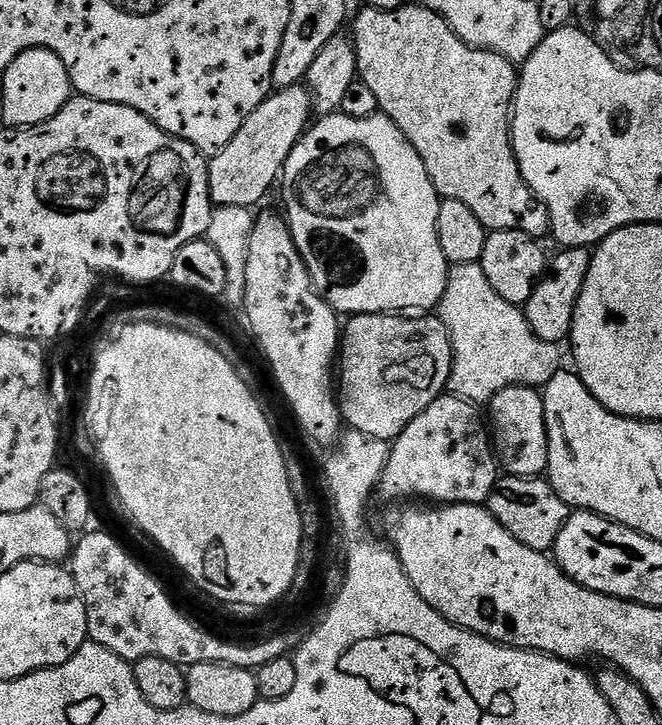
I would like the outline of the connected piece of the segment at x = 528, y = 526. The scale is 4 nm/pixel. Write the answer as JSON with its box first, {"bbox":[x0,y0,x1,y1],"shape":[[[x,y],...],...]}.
{"bbox":[486,475,570,554],"shape":[[[501,475],[486,507],[499,524],[506,526],[506,530],[510,530],[510,534],[514,534],[518,542],[522,542],[522,546],[530,546],[530,550],[545,554],[555,549],[558,530],[566,526],[570,515],[568,503],[553,490],[547,479],[531,476]]]}

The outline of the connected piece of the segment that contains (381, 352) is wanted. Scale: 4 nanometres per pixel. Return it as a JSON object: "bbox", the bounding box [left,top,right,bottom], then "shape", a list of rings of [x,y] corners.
{"bbox":[338,315,451,440],"shape":[[[349,315],[338,353],[338,403],[343,423],[375,440],[397,440],[426,406],[445,395],[451,368],[451,340],[435,315]]]}

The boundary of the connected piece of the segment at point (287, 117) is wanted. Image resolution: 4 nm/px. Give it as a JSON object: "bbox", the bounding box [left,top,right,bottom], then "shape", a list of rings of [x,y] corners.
{"bbox":[208,84,313,209],"shape":[[[295,84],[289,88],[273,91],[246,122],[242,122],[242,130],[230,138],[230,142],[221,152],[215,153],[208,160],[208,185],[210,186],[210,198],[217,208],[222,206],[242,206],[243,208],[255,209],[256,203],[271,190],[277,187],[281,179],[286,158],[290,158],[290,150],[304,137],[304,133],[310,127],[313,119],[312,94],[304,84]]]}

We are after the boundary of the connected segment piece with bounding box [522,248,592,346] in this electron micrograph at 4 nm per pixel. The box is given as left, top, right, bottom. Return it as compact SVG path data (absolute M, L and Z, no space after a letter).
M560 248L557 253L553 260L551 257L547 261L544 276L522 309L531 330L538 338L560 346L572 335L574 306L578 306L578 294L582 294L582 282L586 282L592 252L587 248Z

